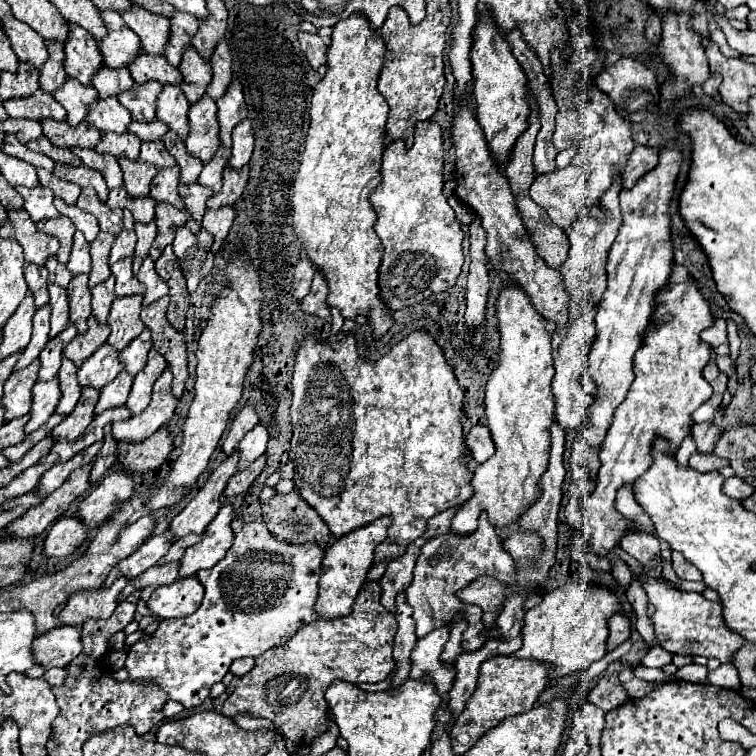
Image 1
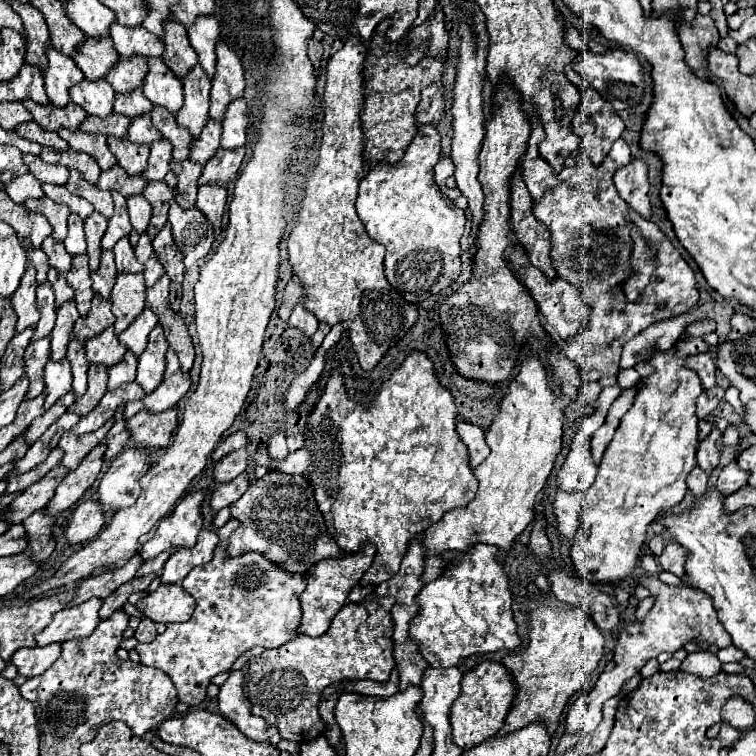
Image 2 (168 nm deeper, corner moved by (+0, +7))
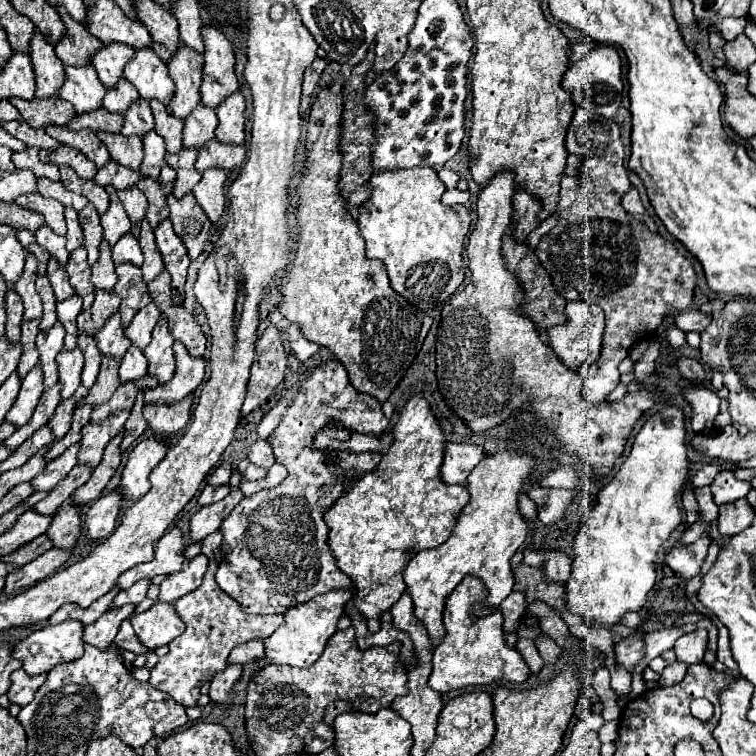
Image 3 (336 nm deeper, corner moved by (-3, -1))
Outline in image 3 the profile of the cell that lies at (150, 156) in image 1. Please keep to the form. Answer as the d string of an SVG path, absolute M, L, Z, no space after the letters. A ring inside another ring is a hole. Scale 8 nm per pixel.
M140 97L124 115L122 135L126 135L126 137L132 137L132 135L144 137L150 129L154 129L152 109L150 109L150 103Z

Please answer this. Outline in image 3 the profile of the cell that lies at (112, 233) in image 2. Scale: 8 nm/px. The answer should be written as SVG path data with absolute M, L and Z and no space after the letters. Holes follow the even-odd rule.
M106 187L106 191L110 195L110 207L104 215L100 215L100 219L102 219L102 227L104 227L104 239L110 243L110 247L114 247L118 243L118 237L122 237L130 231L132 223L126 217L126 211L122 209L116 189Z

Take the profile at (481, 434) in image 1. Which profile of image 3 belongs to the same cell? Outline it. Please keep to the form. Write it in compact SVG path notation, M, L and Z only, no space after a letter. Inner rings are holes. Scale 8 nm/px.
M448 443L442 463L442 479L446 483L464 483L472 469L482 461L484 447L472 443Z

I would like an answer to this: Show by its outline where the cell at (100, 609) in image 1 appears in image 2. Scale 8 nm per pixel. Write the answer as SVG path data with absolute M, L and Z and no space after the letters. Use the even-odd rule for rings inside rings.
M89 599L81 605L61 609L59 613L55 613L53 621L39 635L35 635L37 647L87 637L99 625L97 611L101 609L101 605L101 599Z

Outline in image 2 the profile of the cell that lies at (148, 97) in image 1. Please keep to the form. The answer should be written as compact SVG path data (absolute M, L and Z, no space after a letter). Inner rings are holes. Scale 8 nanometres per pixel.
M135 55L129 59L119 59L111 73L107 73L107 81L119 93L129 93L143 85L143 77L147 73L147 57Z

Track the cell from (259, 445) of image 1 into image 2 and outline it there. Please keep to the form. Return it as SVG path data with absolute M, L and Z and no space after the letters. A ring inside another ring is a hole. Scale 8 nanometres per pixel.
M237 451L237 453L229 453L227 457L223 457L215 469L213 469L213 481L215 483L227 483L231 479L235 479L239 473L245 471L249 463L249 455L243 451Z

